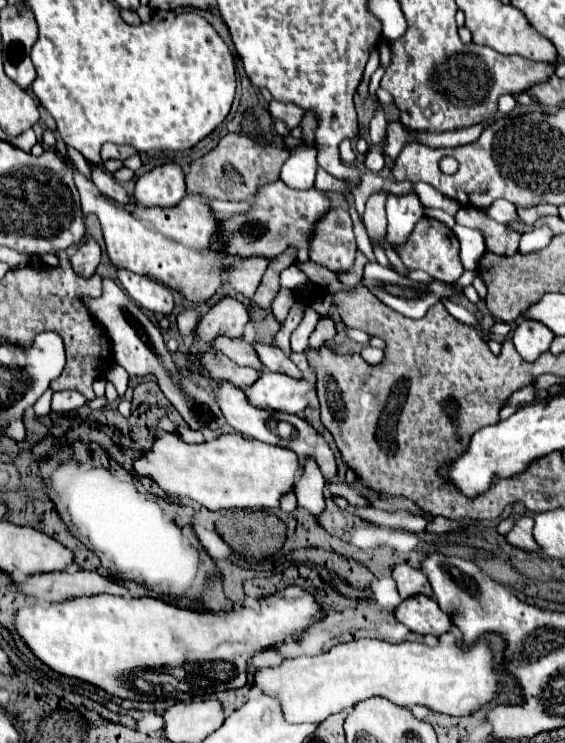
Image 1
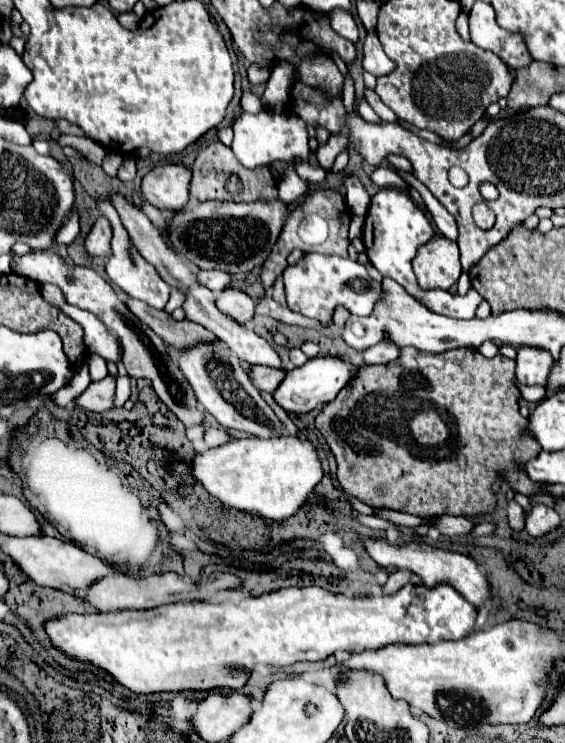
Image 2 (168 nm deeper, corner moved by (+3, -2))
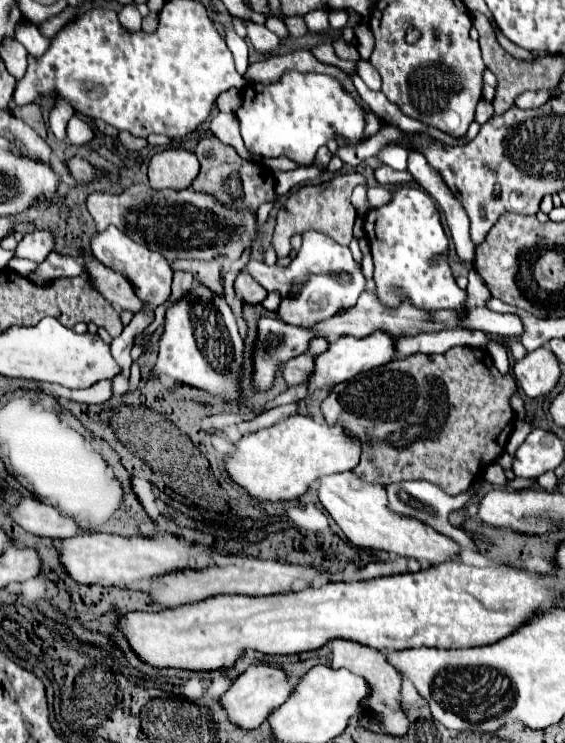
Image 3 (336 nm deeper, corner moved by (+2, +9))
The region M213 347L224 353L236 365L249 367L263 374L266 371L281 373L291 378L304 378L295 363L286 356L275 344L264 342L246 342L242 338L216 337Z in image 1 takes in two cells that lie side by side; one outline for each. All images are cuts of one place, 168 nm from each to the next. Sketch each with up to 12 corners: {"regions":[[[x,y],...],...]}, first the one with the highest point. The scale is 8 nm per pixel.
{"regions":[[[216,337],[213,347],[236,365],[266,370],[252,344]],[[253,341],[266,371],[304,378],[275,344]]]}

